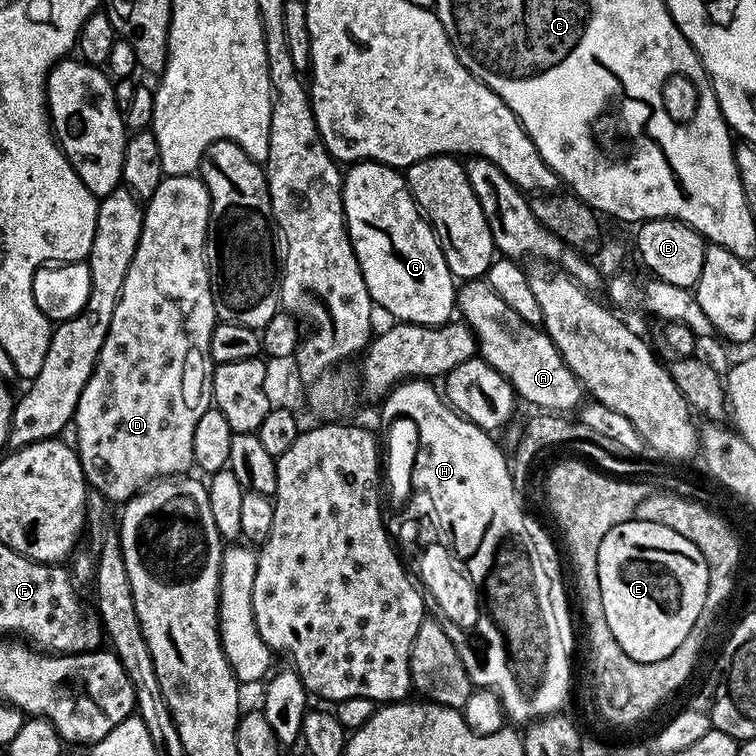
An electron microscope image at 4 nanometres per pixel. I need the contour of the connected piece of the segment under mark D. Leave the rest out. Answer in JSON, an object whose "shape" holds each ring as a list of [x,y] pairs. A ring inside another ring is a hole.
{"shape":[[[199,175],[165,176],[162,182],[158,182],[158,190],[153,196],[147,197],[143,205],[144,225],[141,228],[141,237],[138,238],[137,249],[134,250],[133,261],[126,270],[125,281],[122,282],[120,296],[117,305],[114,306],[113,318],[110,320],[109,332],[98,354],[96,366],[86,382],[85,389],[78,398],[74,417],[76,426],[75,447],[78,449],[80,464],[84,468],[85,477],[93,489],[96,488],[108,500],[120,500],[127,502],[148,487],[149,484],[163,480],[169,476],[179,476],[187,473],[193,467],[194,458],[194,430],[198,430],[198,418],[206,414],[212,403],[212,370],[213,362],[210,354],[210,338],[214,334],[218,323],[214,310],[214,298],[212,297],[212,283],[208,273],[208,215],[210,214],[210,194],[206,190],[204,181]]]}

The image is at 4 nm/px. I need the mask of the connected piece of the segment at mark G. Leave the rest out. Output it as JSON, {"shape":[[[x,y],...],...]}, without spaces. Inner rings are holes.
{"shape":[[[361,160],[349,168],[352,169],[343,173],[344,219],[348,222],[348,237],[354,246],[354,254],[373,305],[377,309],[385,308],[396,322],[433,326],[449,323],[457,311],[458,284],[448,268],[432,225],[408,189],[407,179],[389,164],[377,164],[375,160]]]}

